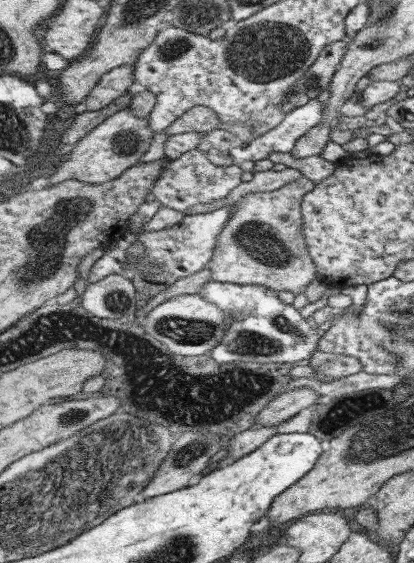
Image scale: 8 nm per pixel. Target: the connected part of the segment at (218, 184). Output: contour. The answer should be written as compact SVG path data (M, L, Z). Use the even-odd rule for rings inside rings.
M193 150L175 159L169 170L161 174L159 181L153 185L152 192L145 196L145 203L160 200L165 207L181 212L186 217L186 212L191 206L227 198L231 191L243 182L241 180L243 173L241 166L215 166L203 151Z

